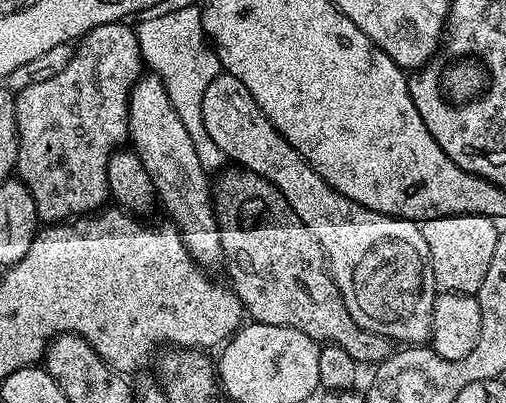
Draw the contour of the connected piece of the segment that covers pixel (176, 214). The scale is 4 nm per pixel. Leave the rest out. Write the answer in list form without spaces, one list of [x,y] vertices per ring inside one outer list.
[[[152,74],[142,75],[129,95],[129,137],[132,151],[139,154],[143,166],[147,166],[147,174],[151,174],[151,182],[157,191],[159,204],[169,211],[168,219],[181,234],[181,240],[187,246],[191,258],[196,264],[210,266],[220,265],[225,259],[221,245],[221,230],[217,227],[217,214],[213,210],[211,195],[211,176],[206,172],[203,162],[199,162],[199,154],[195,154],[195,146],[187,135],[183,122],[179,122],[179,114],[175,114],[175,106],[171,106],[171,98],[167,98],[167,90],[159,77]]]

